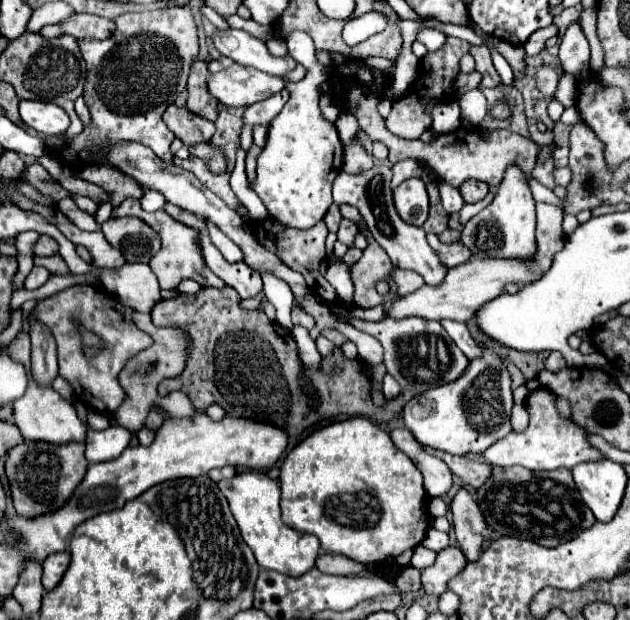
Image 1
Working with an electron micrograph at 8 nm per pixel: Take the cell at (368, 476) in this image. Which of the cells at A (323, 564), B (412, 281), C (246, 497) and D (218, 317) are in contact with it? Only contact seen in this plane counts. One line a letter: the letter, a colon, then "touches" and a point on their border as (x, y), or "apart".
A: touches (347, 557)
B: apart
C: touches (289, 525)
D: touches (367, 418)

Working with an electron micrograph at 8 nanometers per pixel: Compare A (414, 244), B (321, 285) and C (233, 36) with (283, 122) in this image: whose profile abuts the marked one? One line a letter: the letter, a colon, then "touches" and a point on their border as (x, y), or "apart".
A: touches (331, 186)
B: touches (297, 227)
C: touches (292, 57)

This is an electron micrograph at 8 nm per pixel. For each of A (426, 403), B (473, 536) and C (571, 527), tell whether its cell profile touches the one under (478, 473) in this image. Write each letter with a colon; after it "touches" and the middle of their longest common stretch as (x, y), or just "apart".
A: touches (445, 451)
B: touches (467, 487)
C: touches (485, 481)

